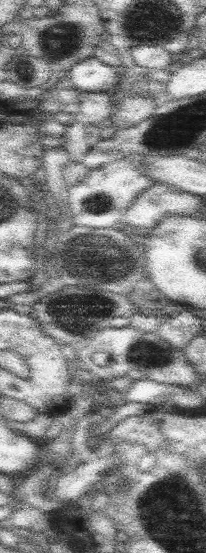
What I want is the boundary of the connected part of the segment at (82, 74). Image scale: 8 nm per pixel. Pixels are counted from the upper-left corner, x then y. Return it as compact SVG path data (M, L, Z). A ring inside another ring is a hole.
M92 55L72 66L67 76L78 91L113 93L120 83L121 71Z

